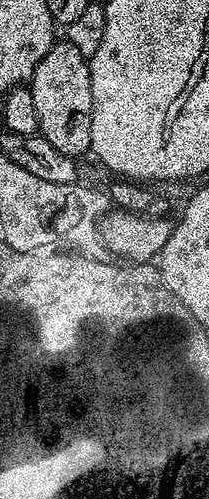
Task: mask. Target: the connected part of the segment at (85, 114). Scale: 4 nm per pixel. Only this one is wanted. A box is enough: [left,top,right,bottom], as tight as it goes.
[29,41,93,157]

